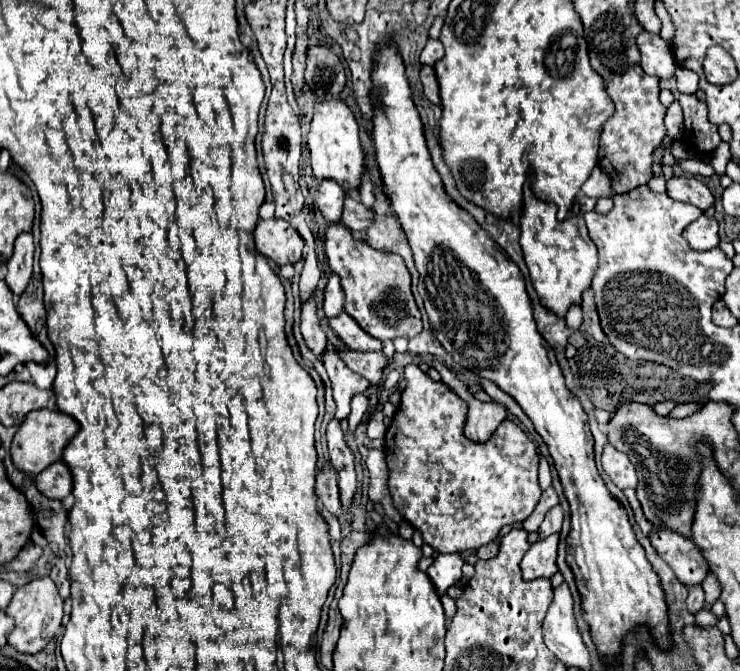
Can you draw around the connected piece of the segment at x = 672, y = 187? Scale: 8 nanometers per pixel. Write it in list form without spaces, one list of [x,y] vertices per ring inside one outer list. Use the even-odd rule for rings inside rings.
[[[673,176],[671,180],[667,180],[667,196],[677,202],[693,204],[699,210],[707,210],[715,202],[711,190],[693,176]]]

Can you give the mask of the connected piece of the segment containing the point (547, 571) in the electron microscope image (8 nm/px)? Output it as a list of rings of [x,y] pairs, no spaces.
[[[553,534],[545,540],[535,542],[521,560],[521,574],[523,580],[537,580],[537,578],[551,578],[557,572],[557,542],[559,534]]]

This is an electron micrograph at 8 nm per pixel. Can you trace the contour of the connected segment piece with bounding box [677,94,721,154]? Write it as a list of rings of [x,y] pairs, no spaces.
[[[679,94],[677,100],[683,108],[685,118],[683,140],[687,148],[693,148],[701,154],[711,154],[721,144],[721,136],[717,132],[717,126],[707,120],[707,106],[703,106],[703,102],[699,102],[697,96],[687,94]]]

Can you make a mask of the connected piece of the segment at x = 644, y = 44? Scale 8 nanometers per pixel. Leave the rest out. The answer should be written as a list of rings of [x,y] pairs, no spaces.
[[[641,32],[637,36],[637,44],[639,44],[639,54],[641,54],[641,66],[647,74],[657,76],[661,80],[667,80],[675,74],[677,64],[675,64],[673,52],[659,34]]]

